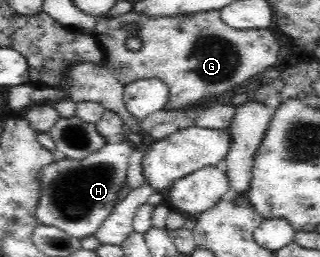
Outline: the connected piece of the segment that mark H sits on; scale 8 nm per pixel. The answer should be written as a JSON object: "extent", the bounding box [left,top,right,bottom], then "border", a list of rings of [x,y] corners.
{"extent":[35,141,134,238],"border":[[[107,141],[102,148],[82,158],[54,159],[38,170],[38,204],[35,217],[40,224],[50,224],[62,229],[66,234],[78,238],[94,234],[104,219],[114,210],[120,202],[119,192],[127,184],[129,171],[129,158],[134,150],[130,142]]]}

